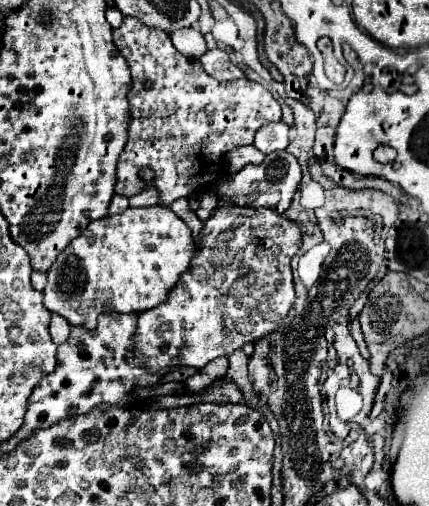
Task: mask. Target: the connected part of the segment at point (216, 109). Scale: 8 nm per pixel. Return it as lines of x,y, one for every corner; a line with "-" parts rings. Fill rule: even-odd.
124,18
122,26
114,30
114,44
132,70
132,90
128,94
132,122
128,128
126,148
118,158
116,194
132,198
142,190
146,190
148,184
140,176
140,172
144,168
150,168
154,172
152,186
158,190
160,202
164,206
170,206
176,198
208,188
216,172
222,170
222,154
226,154
236,146
252,144
254,134
260,126
268,122
278,122
282,116
278,102
264,86
248,78
232,82
220,82
210,78
200,62
188,60
180,52
176,52
168,34
160,34
160,30
146,28
142,22
136,22
136,18

